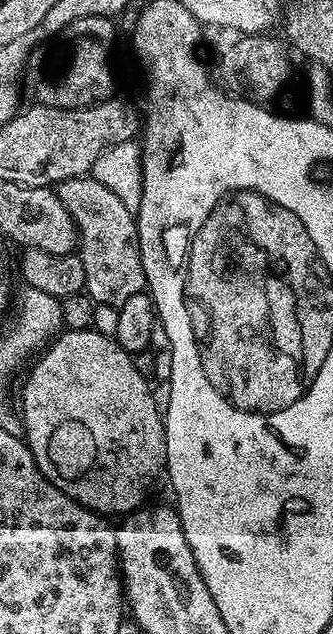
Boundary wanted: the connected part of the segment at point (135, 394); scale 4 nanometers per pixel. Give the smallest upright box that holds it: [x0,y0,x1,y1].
[21,329,167,517]

